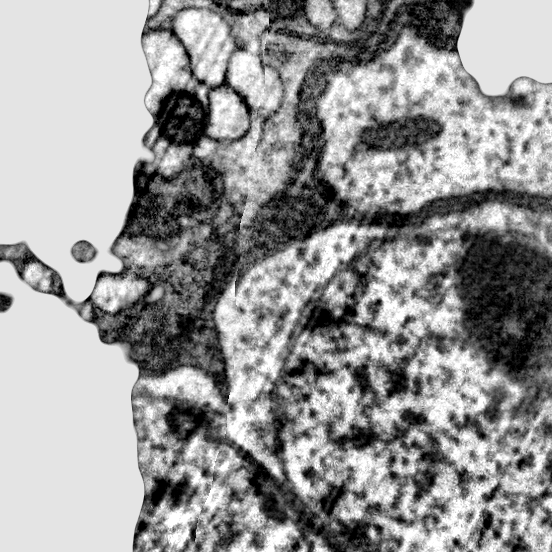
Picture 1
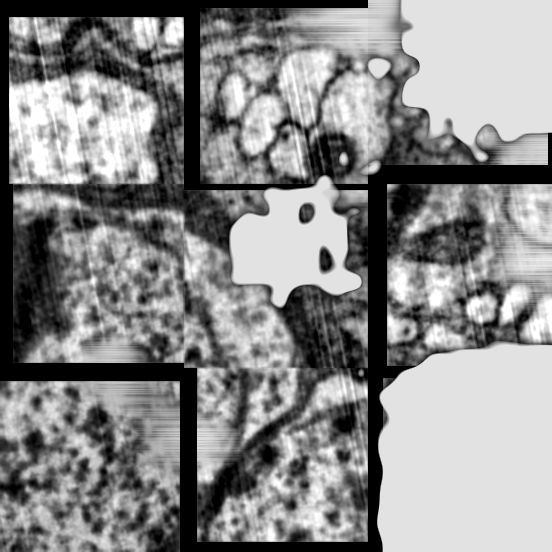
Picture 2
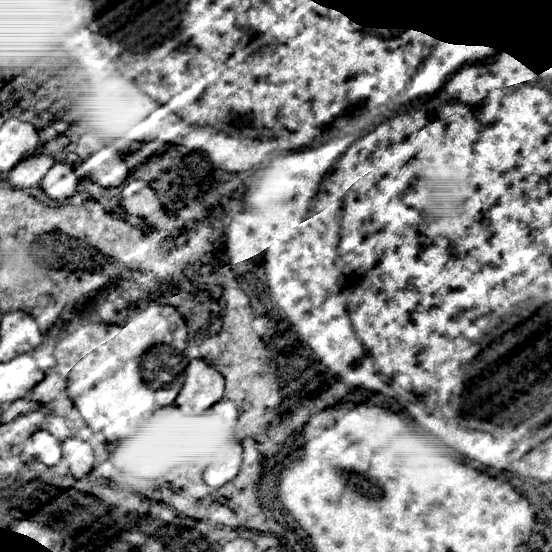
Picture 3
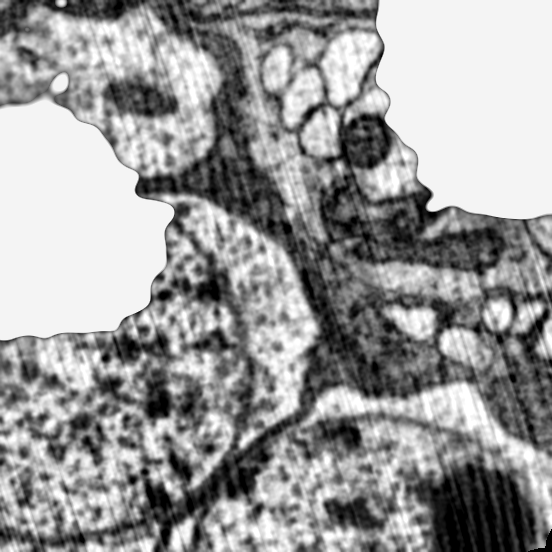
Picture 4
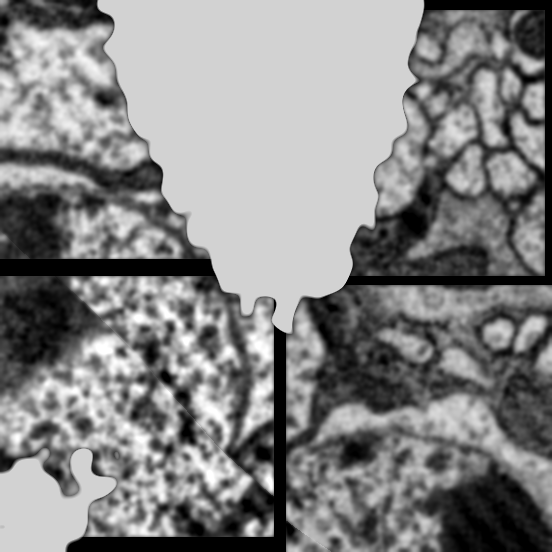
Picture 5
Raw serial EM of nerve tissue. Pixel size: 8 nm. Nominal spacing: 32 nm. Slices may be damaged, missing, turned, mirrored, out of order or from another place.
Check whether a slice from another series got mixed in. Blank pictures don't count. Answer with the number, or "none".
none

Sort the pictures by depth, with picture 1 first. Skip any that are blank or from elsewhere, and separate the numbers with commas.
1, 4, 3, 5, 2

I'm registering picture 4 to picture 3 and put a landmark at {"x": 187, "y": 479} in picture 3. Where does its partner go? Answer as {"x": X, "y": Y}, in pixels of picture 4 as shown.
{"x": 304, "y": 45}

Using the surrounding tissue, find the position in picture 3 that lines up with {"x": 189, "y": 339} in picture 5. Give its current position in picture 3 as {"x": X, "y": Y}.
{"x": 385, "y": 238}

